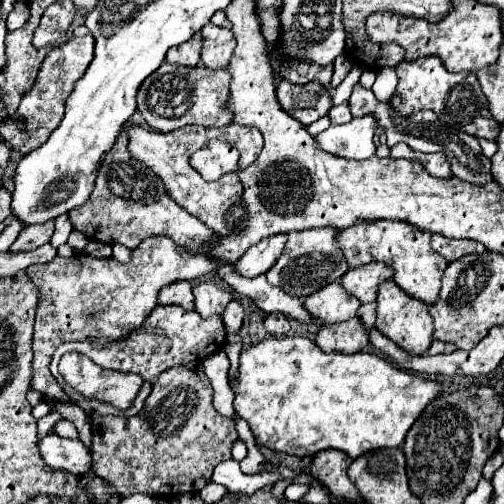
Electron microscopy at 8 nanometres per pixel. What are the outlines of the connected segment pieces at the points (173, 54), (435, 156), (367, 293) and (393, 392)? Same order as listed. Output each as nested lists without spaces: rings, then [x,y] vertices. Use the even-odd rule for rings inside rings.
[[[194,33],[184,45],[172,47],[166,55],[166,61],[176,63],[176,65],[194,67],[200,61],[200,51],[202,51],[202,37],[200,33]]]
[[[416,153],[416,159],[424,165],[424,169],[438,179],[450,179],[454,177],[450,163],[444,153]]]
[[[370,263],[362,267],[350,269],[342,279],[342,287],[358,297],[362,303],[372,303],[376,301],[378,285],[392,279],[392,267],[382,265],[382,263]]]
[[[268,337],[240,351],[240,367],[232,391],[234,411],[250,425],[256,445],[294,457],[314,457],[314,453],[324,449],[340,449],[356,459],[374,449],[400,447],[424,407],[438,397],[440,387],[440,383],[396,369],[372,353],[324,353],[308,337]]]

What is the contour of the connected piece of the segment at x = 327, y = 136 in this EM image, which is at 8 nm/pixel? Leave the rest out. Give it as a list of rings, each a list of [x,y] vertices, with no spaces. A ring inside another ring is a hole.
[[[372,115],[352,119],[344,125],[330,125],[324,133],[316,135],[316,141],[326,153],[360,161],[372,157],[376,151],[376,145],[372,141],[376,127],[378,125]]]

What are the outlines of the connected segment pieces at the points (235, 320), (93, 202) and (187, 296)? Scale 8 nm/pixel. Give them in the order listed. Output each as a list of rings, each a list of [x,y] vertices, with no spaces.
[[[234,299],[234,301],[226,307],[226,311],[222,313],[222,319],[224,319],[224,325],[226,325],[226,333],[236,333],[236,331],[240,331],[242,319],[244,319],[244,309],[242,309],[242,305]]]
[[[122,131],[116,139],[116,145],[112,147],[112,151],[104,157],[100,169],[98,169],[98,179],[96,179],[96,187],[88,199],[88,203],[84,203],[82,207],[76,207],[70,211],[70,221],[74,225],[74,229],[78,229],[80,233],[84,233],[88,239],[92,241],[102,241],[102,243],[122,243],[128,249],[136,249],[136,245],[140,245],[140,241],[144,241],[144,237],[152,237],[152,235],[164,235],[170,237],[176,245],[184,247],[188,253],[196,255],[200,253],[204,247],[208,251],[208,247],[212,243],[218,241],[218,235],[208,229],[200,219],[196,219],[194,215],[190,215],[186,209],[182,209],[176,201],[172,201],[172,197],[166,193],[164,183],[152,173],[152,169],[148,169],[144,163],[136,161],[130,153],[128,153],[128,133]]]
[[[178,281],[168,287],[164,287],[158,295],[160,305],[180,305],[186,311],[194,309],[194,295],[192,295],[192,285],[188,281]]]

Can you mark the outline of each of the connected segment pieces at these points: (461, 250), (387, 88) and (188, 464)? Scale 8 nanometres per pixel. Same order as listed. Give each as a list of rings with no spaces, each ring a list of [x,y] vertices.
[[[434,235],[432,247],[436,253],[446,257],[448,261],[456,261],[456,259],[470,255],[470,253],[484,253],[486,251],[484,245],[480,245],[476,241],[458,241],[458,239],[448,239],[444,235]]]
[[[383,67],[378,71],[378,77],[376,77],[376,83],[372,85],[372,91],[380,101],[390,101],[396,85],[398,85],[398,77],[396,77],[395,68]]]
[[[200,363],[198,371],[186,365],[166,369],[152,383],[152,393],[148,395],[142,411],[136,417],[120,419],[116,415],[106,415],[102,419],[100,415],[92,415],[94,473],[98,473],[98,477],[106,477],[106,481],[110,481],[116,487],[120,497],[148,493],[154,497],[170,499],[182,493],[198,493],[204,485],[210,483],[214,467],[222,461],[232,459],[234,441],[238,441],[236,421],[222,417],[212,407],[212,387]]]

